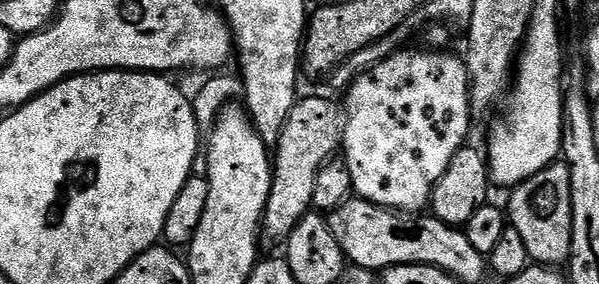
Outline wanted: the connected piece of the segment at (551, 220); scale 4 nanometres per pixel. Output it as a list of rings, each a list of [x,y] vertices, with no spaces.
[[[556,161],[510,192],[509,223],[521,233],[525,249],[539,265],[566,264],[571,257],[571,186],[566,163]]]

